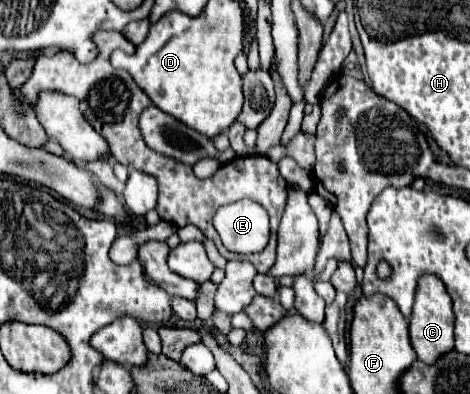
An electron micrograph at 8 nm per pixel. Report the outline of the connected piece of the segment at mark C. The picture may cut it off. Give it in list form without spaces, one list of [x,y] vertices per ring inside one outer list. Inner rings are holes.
[[[424,274],[418,280],[416,300],[412,306],[410,316],[410,338],[412,348],[418,354],[418,360],[422,362],[434,362],[434,358],[450,352],[454,348],[454,314],[452,314],[452,300],[446,292],[446,286],[442,280],[434,274]]]

